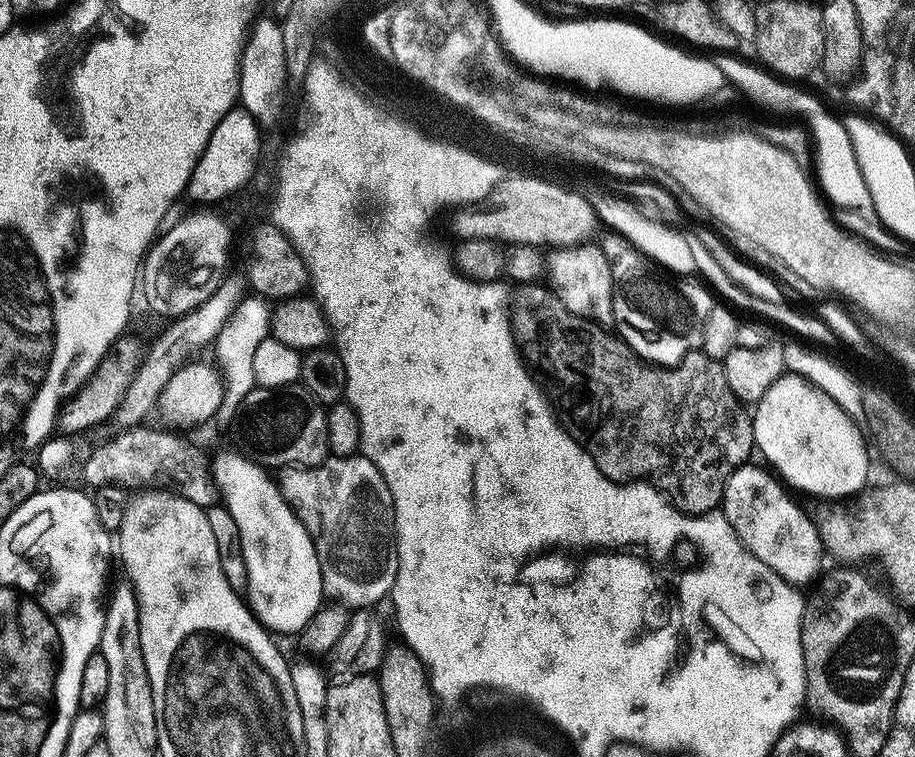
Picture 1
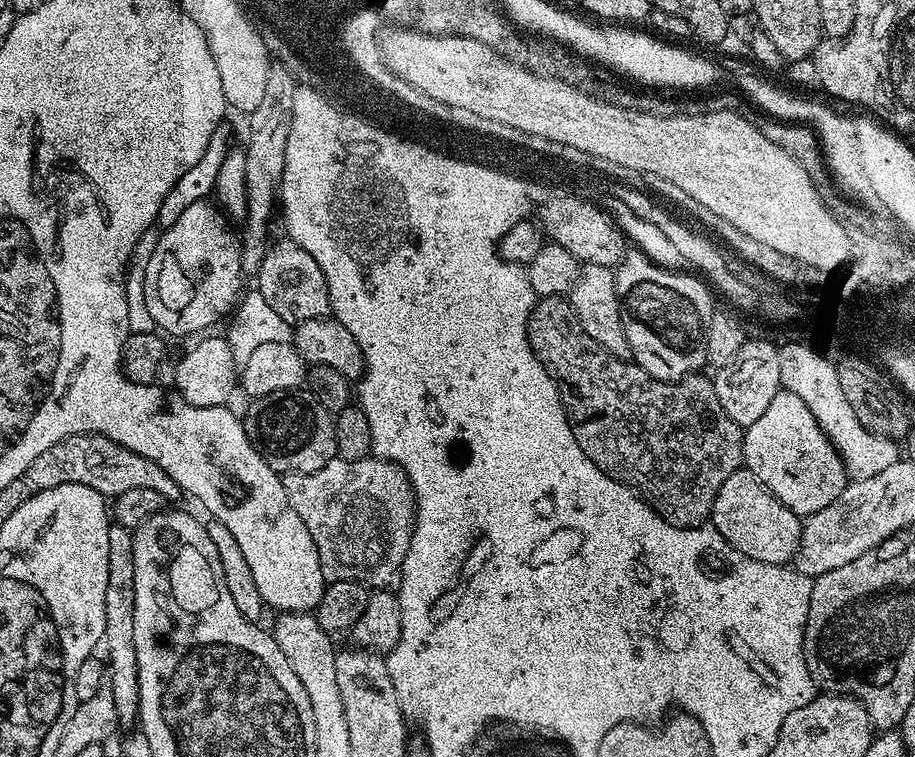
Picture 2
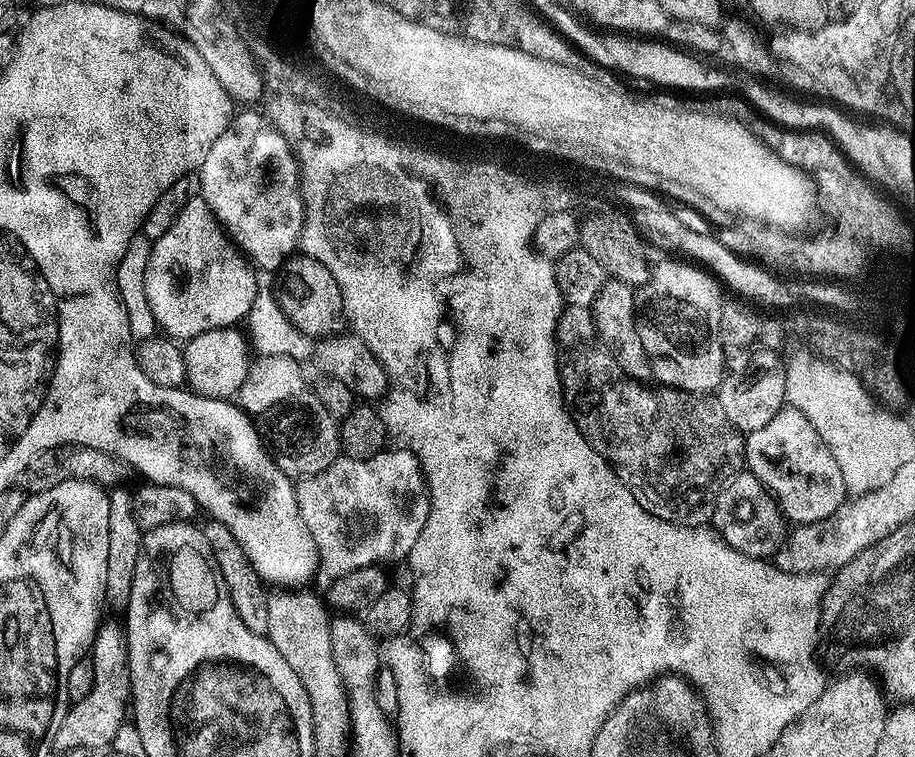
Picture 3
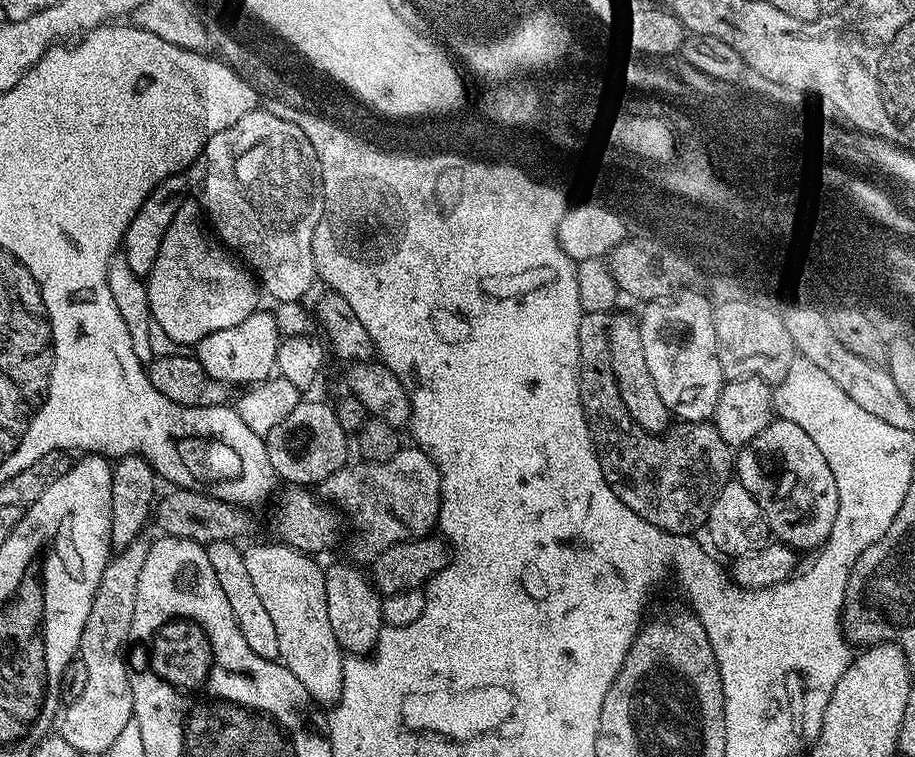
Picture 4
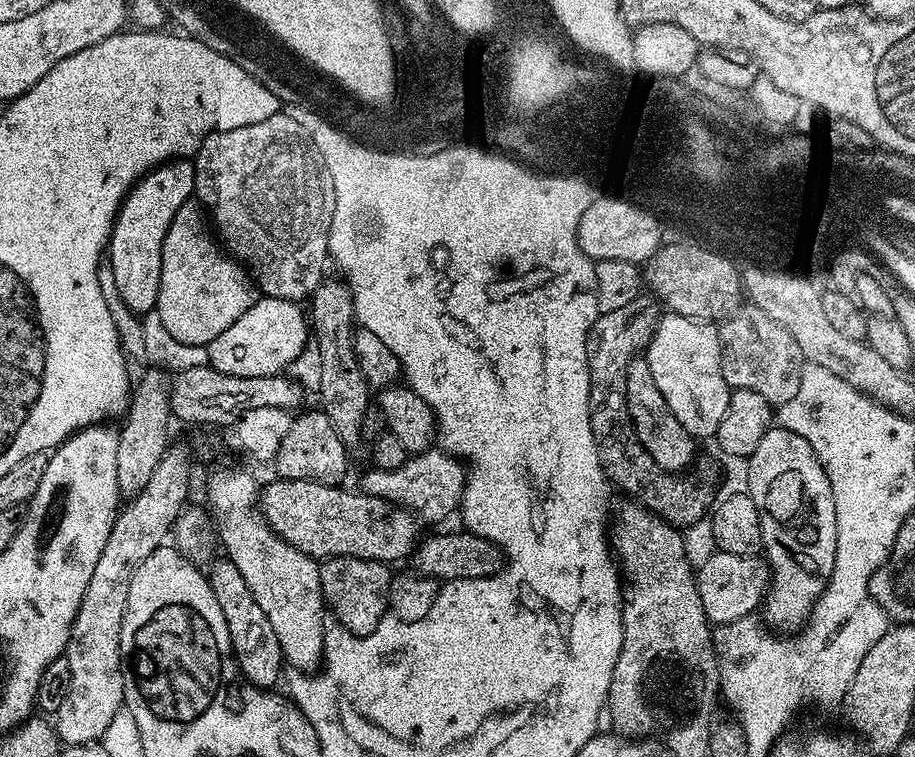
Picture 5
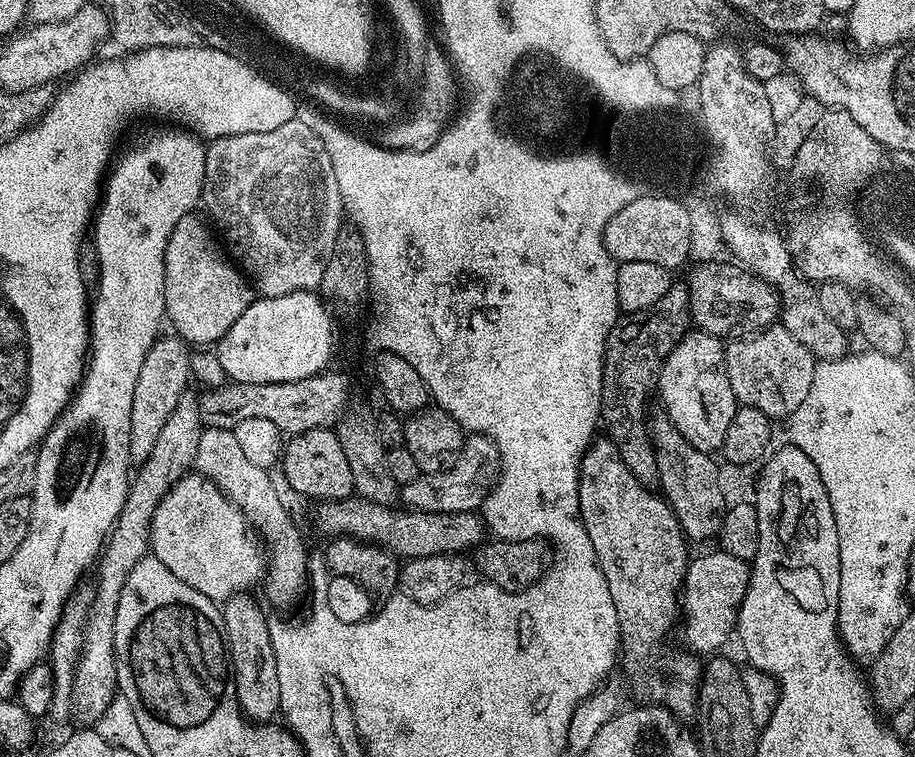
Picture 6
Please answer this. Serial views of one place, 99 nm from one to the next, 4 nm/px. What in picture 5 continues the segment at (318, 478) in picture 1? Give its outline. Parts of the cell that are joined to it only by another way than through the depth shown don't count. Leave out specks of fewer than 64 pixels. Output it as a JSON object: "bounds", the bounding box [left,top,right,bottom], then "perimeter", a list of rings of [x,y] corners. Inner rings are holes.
{"bounds":[363,446,466,524],"perimeter":[[[433,446],[427,452],[418,452],[409,455],[402,466],[397,468],[376,468],[364,476],[363,491],[369,496],[377,496],[383,500],[388,500],[392,504],[398,504],[408,509],[413,516],[421,521],[429,520],[436,524],[439,520],[444,520],[453,511],[460,507],[460,499],[464,497],[464,486],[466,483],[466,468],[457,457]]]}

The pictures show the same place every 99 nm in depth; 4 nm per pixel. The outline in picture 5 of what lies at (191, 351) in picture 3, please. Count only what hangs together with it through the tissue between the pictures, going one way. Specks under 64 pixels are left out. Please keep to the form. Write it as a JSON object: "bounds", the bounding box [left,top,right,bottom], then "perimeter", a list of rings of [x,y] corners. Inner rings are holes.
{"bounds":[208,299,310,375],"perimeter":[[[257,299],[234,326],[226,326],[208,343],[209,365],[228,375],[281,375],[310,343],[310,320],[300,308],[295,300]]]}

